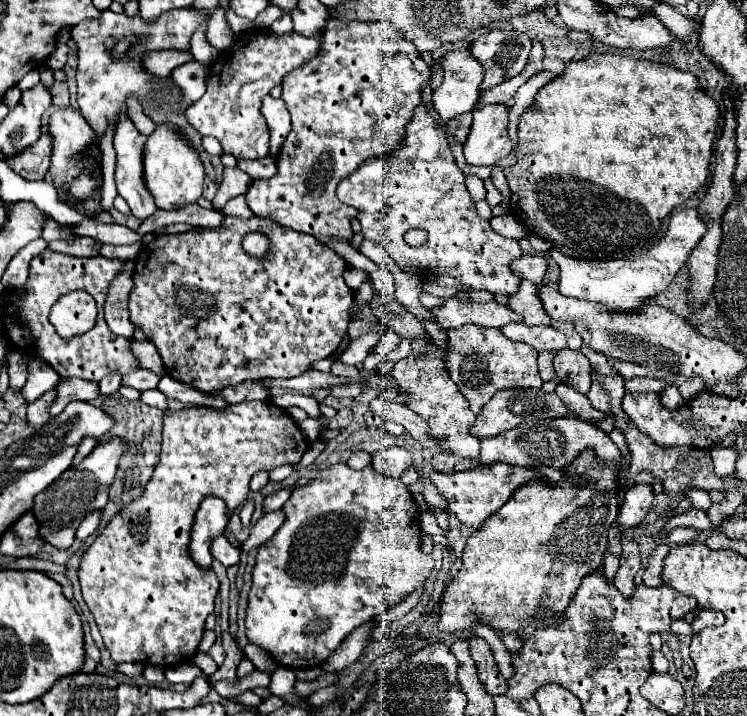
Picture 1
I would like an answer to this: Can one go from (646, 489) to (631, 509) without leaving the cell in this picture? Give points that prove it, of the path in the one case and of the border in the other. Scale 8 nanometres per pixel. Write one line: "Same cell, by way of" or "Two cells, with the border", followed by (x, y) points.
Same cell, by way of (638, 501)

